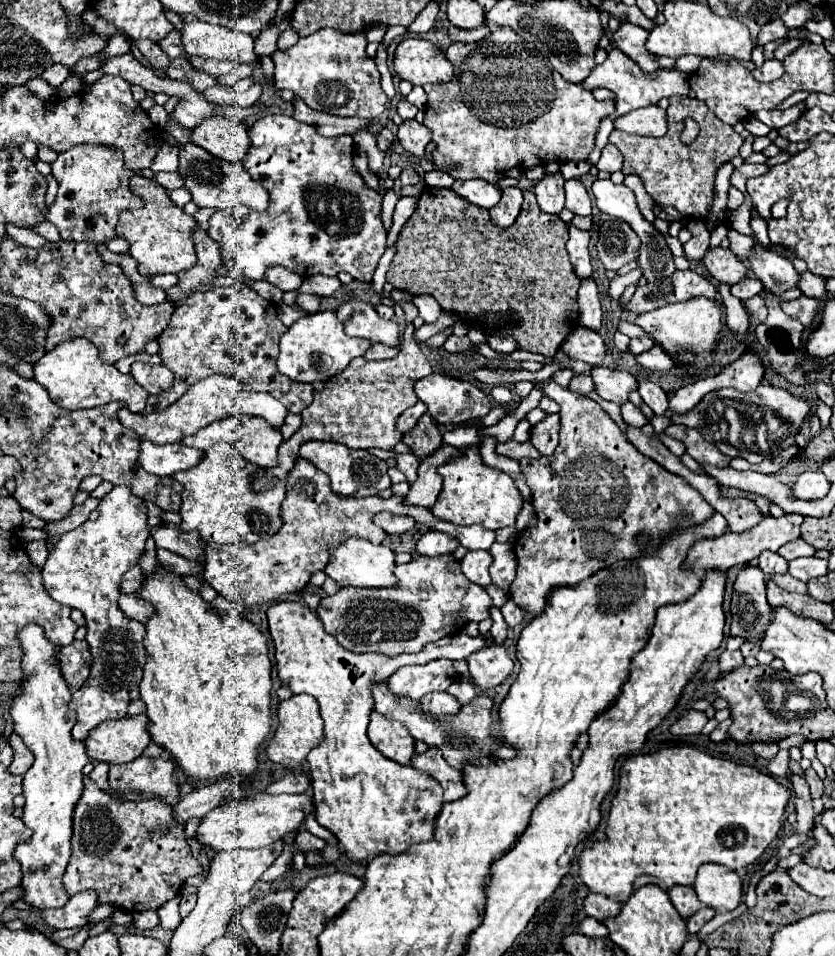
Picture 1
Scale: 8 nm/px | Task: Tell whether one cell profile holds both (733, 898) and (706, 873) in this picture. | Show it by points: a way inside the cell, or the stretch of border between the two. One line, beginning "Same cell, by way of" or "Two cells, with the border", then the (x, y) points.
Same cell, by way of (721, 887)

